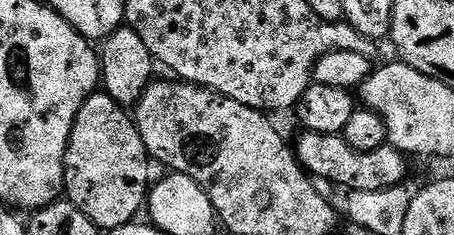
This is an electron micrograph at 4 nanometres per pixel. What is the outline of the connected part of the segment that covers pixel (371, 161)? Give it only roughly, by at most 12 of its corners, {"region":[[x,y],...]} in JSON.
{"region":[[300,131],[305,173],[346,191],[400,187],[406,155],[358,152],[341,134]]}

